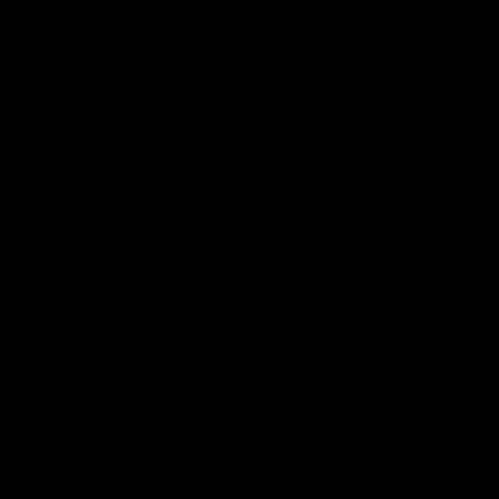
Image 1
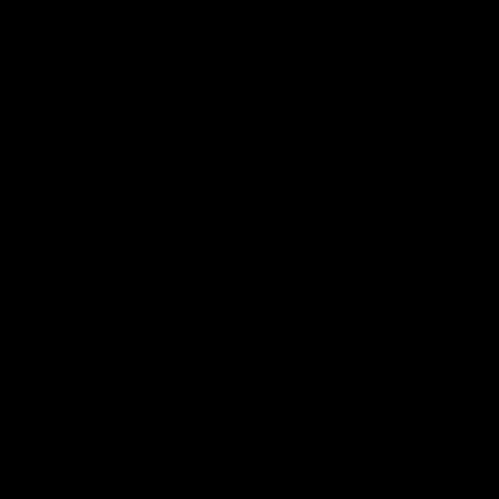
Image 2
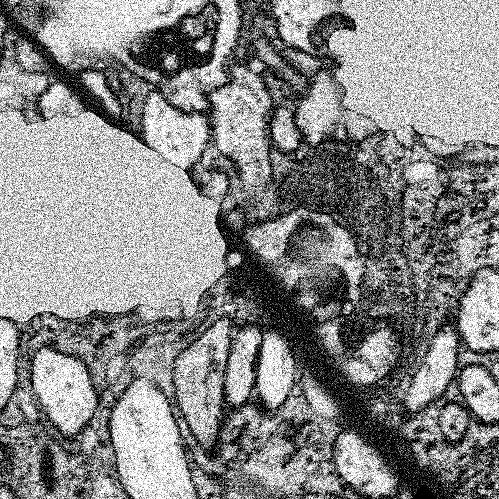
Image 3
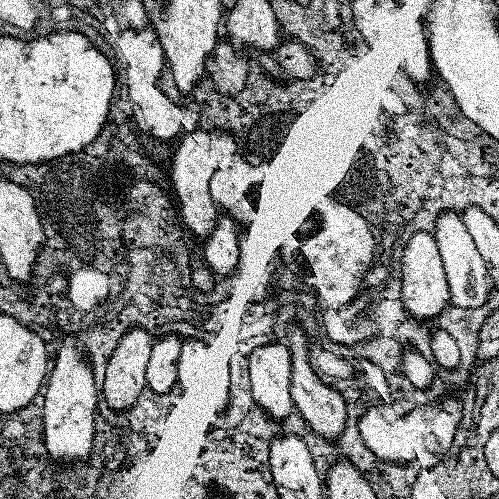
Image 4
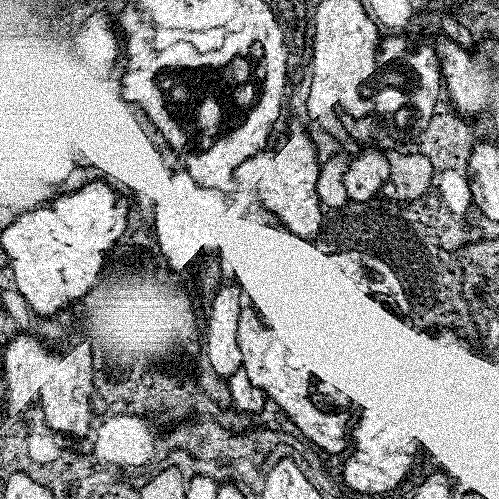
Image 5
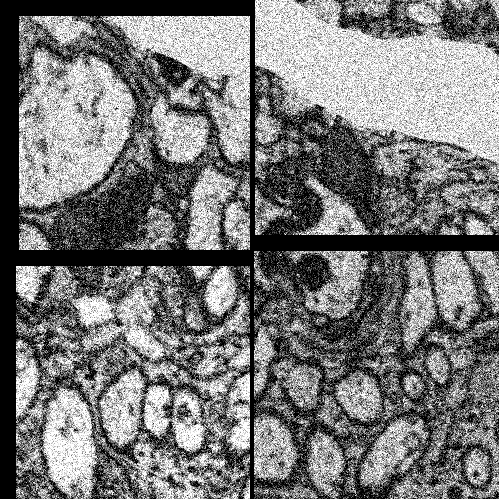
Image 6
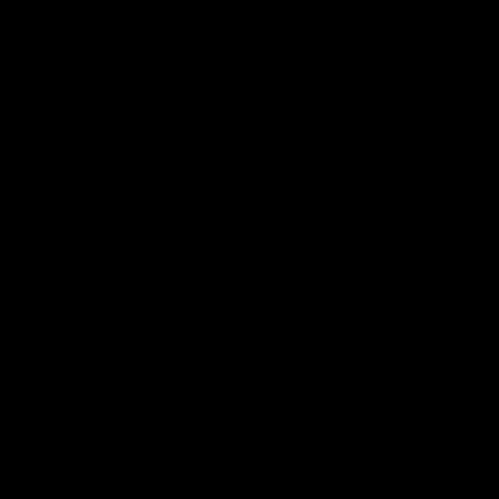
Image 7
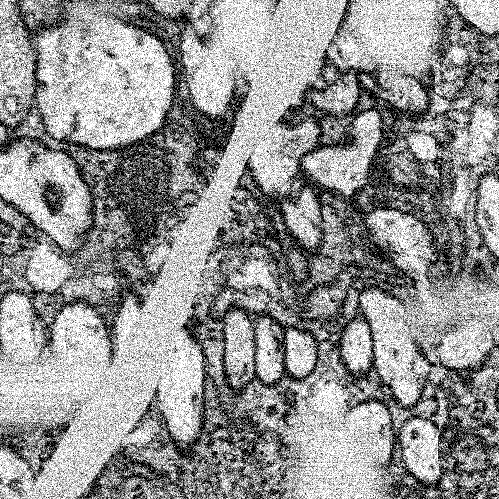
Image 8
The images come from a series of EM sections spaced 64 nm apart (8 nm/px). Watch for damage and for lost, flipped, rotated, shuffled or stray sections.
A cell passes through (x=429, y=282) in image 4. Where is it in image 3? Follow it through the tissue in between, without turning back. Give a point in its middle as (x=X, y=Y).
(x=436, y=373)

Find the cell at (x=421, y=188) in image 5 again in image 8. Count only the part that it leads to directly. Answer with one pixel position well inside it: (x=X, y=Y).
(x=403, y=93)

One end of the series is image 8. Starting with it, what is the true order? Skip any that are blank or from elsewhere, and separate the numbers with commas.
8, 4, 6, 3, 5

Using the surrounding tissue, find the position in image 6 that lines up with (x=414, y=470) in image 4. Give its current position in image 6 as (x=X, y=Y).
(x=375, y=420)

